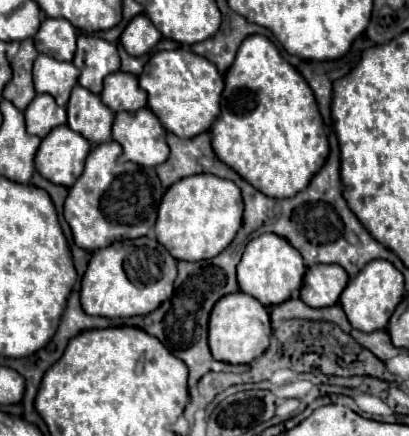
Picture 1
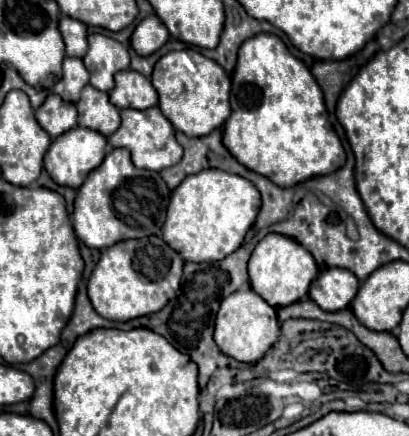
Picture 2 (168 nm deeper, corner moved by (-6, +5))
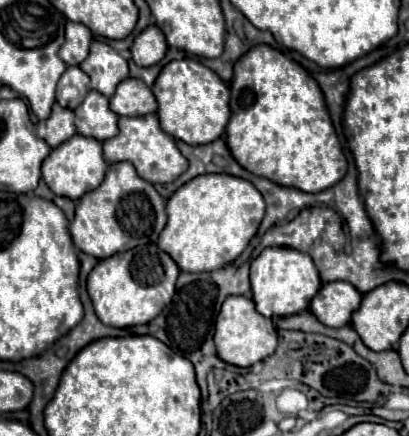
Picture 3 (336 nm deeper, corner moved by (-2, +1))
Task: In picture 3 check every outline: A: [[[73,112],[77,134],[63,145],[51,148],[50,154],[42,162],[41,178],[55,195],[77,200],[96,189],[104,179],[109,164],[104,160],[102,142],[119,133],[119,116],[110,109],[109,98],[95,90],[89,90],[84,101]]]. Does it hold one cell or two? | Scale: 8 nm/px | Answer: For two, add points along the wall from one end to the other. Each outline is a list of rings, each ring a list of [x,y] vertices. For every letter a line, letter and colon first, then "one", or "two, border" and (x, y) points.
A: two, border (77, 134), (90, 136), (101, 142)

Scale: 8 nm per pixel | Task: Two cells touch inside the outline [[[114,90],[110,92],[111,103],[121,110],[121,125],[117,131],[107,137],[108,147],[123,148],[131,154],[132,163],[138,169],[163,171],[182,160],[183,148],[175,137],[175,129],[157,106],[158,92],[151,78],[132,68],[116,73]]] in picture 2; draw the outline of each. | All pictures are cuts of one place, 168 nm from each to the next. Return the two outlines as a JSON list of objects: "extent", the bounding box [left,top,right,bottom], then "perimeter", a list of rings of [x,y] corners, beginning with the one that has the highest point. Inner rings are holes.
[{"extent":[109,68,158,111],"perimeter":[[[128,68],[116,73],[114,80],[114,90],[110,92],[109,98],[118,109],[132,108],[144,111],[157,106],[158,92],[153,87],[151,78]]]},{"extent":[107,106,183,171],"perimeter":[[[158,106],[144,109],[127,108],[121,110],[121,125],[117,131],[107,137],[108,147],[123,148],[131,154],[132,163],[138,169],[163,171],[182,160],[183,148],[175,137],[175,129]]]}]

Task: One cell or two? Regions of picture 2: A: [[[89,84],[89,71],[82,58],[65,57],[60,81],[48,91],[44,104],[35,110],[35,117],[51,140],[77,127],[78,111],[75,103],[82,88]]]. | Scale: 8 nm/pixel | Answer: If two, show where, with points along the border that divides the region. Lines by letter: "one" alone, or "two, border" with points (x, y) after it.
A: two, border (50, 91), (55, 92), (64, 100), (74, 103)

